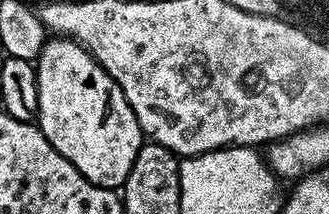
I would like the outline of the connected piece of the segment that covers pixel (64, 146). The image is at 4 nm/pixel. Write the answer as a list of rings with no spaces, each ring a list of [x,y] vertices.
[[[52,37],[44,44],[42,53],[34,60],[38,81],[38,126],[40,132],[94,185],[123,188],[126,177],[138,157],[142,132],[134,117],[134,109],[126,101],[120,86],[102,69],[102,65],[75,39]]]

